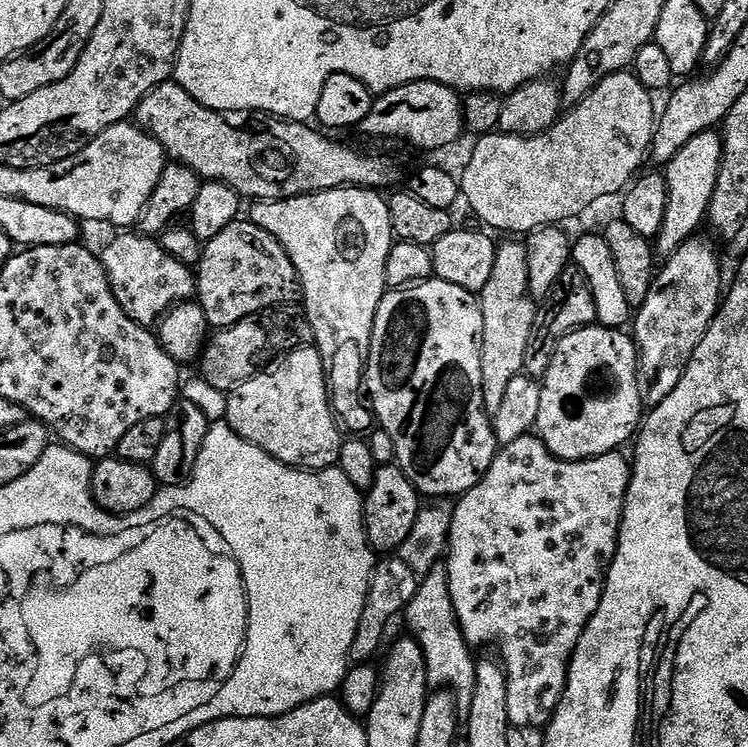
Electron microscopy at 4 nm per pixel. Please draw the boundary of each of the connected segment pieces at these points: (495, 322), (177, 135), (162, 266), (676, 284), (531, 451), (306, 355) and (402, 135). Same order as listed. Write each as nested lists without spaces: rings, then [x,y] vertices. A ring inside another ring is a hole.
[[[508,238],[496,250],[494,270],[490,282],[478,293],[478,303],[482,310],[482,392],[484,405],[489,413],[495,414],[505,397],[506,386],[514,377],[524,372],[526,346],[536,331],[538,304],[532,299],[530,290],[530,266],[528,250],[519,239]]]
[[[169,82],[159,84],[136,107],[134,120],[149,132],[175,163],[185,164],[200,175],[201,181],[217,180],[240,193],[252,202],[292,200],[295,196],[311,196],[313,192],[325,192],[335,188],[367,188],[392,190],[400,180],[400,164],[392,156],[375,156],[372,152],[359,152],[348,144],[331,140],[331,135],[299,120],[281,120],[267,114],[229,114],[202,106],[182,85]]]
[[[124,230],[99,253],[108,275],[118,306],[134,322],[152,328],[177,304],[191,301],[196,296],[196,274],[189,265],[178,262],[161,246],[159,239],[136,230]]]
[[[697,234],[682,242],[682,246],[678,246],[678,250],[663,261],[646,302],[642,302],[634,316],[642,395],[649,405],[662,403],[672,393],[674,386],[678,386],[682,374],[694,358],[698,342],[702,342],[721,303],[720,256],[704,234]]]
[[[527,434],[510,442],[509,445],[501,447],[497,451],[490,470],[486,470],[486,474],[480,479],[478,486],[474,486],[455,501],[446,553],[448,577],[450,578],[450,598],[454,602],[457,622],[460,623],[466,643],[476,650],[486,647],[487,644],[493,644],[500,651],[498,659],[508,674],[510,722],[517,728],[523,730],[543,729],[552,721],[552,716],[556,712],[564,688],[568,685],[568,663],[572,660],[574,650],[578,646],[590,618],[594,618],[600,605],[600,599],[604,593],[604,583],[608,581],[608,568],[612,564],[613,558],[616,557],[620,523],[624,517],[624,503],[632,477],[632,465],[629,457],[620,455],[624,454],[615,451],[595,456],[589,460],[563,460],[555,456],[540,441],[539,436]]]
[[[316,347],[285,352],[228,396],[226,423],[280,464],[303,470],[333,467],[340,458],[341,425],[328,395],[328,374]]]
[[[419,80],[398,86],[389,92],[381,92],[375,97],[370,106],[370,114],[359,126],[361,133],[373,136],[376,140],[405,140],[416,148],[425,148],[428,152],[436,152],[439,148],[448,148],[460,140],[460,135],[465,135],[464,101],[457,89],[439,84],[433,80]]]

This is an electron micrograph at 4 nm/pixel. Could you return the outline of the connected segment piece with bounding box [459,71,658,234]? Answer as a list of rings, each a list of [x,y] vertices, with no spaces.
[[[631,71],[619,72],[618,74],[614,74],[610,78],[606,78],[605,80],[600,81],[600,83],[596,85],[596,89],[594,89],[594,91],[590,93],[586,97],[586,99],[584,99],[584,101],[581,102],[581,104],[576,104],[574,105],[574,107],[567,109],[567,111],[565,111],[563,115],[561,115],[560,119],[556,121],[556,125],[552,129],[550,129],[548,132],[543,132],[542,134],[538,134],[537,136],[509,136],[507,134],[481,135],[479,139],[477,139],[480,141],[478,141],[477,144],[474,145],[472,148],[472,157],[469,158],[468,165],[466,165],[464,168],[464,176],[461,175],[459,177],[460,191],[462,193],[463,199],[465,201],[468,199],[468,204],[470,207],[472,207],[473,214],[476,215],[477,218],[480,219],[482,223],[489,224],[489,226],[488,225],[484,225],[484,226],[487,226],[489,229],[497,228],[497,230],[500,232],[508,232],[504,234],[520,234],[516,232],[521,232],[521,234],[527,234],[529,232],[536,231],[536,229],[538,228],[546,228],[549,226],[563,225],[565,223],[563,220],[574,219],[575,216],[579,214],[579,212],[586,211],[587,208],[591,206],[591,204],[596,204],[599,202],[599,200],[604,200],[607,198],[607,196],[614,195],[615,192],[617,192],[617,194],[623,193],[625,189],[627,189],[629,185],[631,185],[632,181],[637,179],[638,173],[641,171],[641,169],[639,170],[639,168],[643,166],[644,160],[646,164],[646,157],[649,155],[650,149],[652,147],[652,135],[656,133],[656,122],[658,119],[658,104],[656,108],[656,104],[652,100],[655,100],[653,93],[649,92],[646,86],[642,86],[642,82],[639,80],[639,78],[635,74],[633,74]]]

